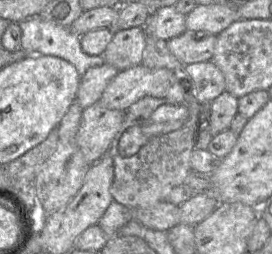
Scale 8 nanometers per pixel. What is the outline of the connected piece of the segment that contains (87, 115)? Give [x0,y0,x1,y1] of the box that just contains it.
[76,102,124,164]

